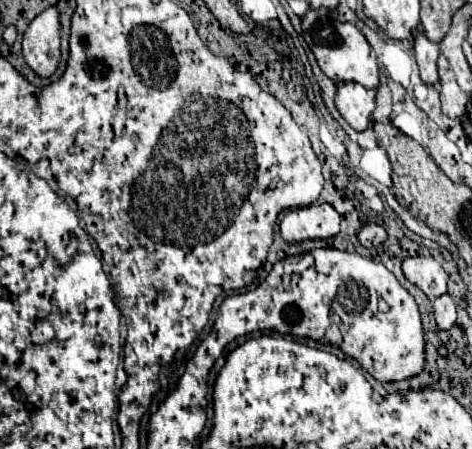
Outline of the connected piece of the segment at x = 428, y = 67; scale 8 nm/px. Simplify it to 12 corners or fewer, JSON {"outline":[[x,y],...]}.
{"outline":[[415,32],[421,80],[429,86],[439,82],[439,46]]}

